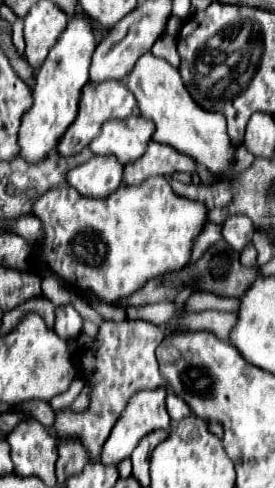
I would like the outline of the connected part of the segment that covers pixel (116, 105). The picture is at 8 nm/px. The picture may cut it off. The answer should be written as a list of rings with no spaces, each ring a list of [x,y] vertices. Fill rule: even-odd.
[[[89,81],[83,87],[79,113],[77,113],[75,121],[71,123],[71,127],[59,139],[57,149],[61,151],[61,155],[75,155],[97,137],[97,131],[101,131],[101,123],[105,123],[107,119],[125,119],[129,115],[139,115],[139,107],[137,107],[133,93],[129,91],[129,87],[123,81],[101,81],[101,83]]]

